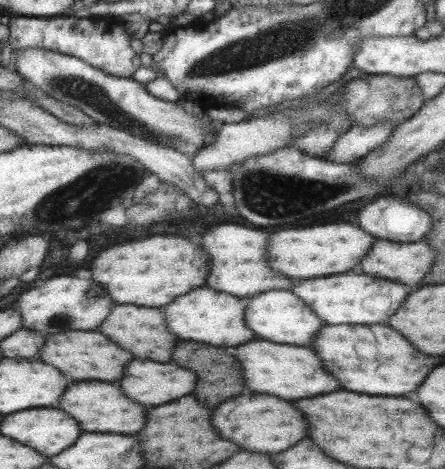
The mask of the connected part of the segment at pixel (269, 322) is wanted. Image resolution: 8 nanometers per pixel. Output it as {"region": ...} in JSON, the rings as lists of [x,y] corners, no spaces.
{"region":[[[273,289],[261,292],[249,298],[245,307],[245,322],[253,330],[256,338],[279,344],[295,344],[295,346],[311,346],[313,336],[321,330],[323,322],[315,316],[315,312],[297,298],[292,289]]]}

